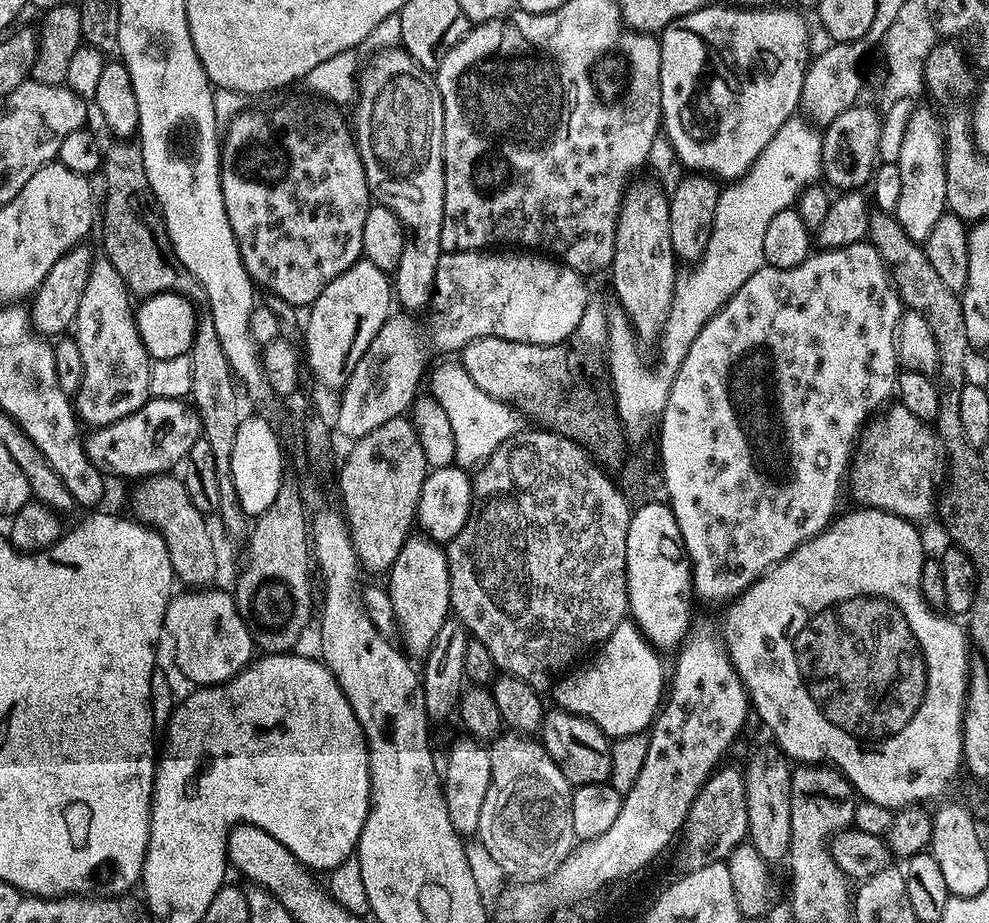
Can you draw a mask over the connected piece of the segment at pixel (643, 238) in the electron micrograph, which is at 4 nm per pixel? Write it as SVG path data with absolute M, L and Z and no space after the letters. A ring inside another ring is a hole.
M639 180L629 184L624 193L610 275L616 302L628 315L637 341L647 346L655 345L668 325L668 315L676 293L678 261L674 254L674 242L670 242L669 193L663 192L659 183L656 185L648 180Z

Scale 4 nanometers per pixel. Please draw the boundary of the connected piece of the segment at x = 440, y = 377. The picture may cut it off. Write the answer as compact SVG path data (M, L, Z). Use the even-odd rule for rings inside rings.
M459 362L442 364L433 374L431 371L430 380L431 376L431 395L441 404L443 410L446 410L446 415L450 418L451 429L454 430L454 443L457 446L455 467L465 470L475 469L488 460L494 454L494 450L498 450L498 446L502 446L502 442L506 442L511 436L515 436L517 432L521 431L522 424L519 420L521 417L518 415L517 409L505 401L478 390L478 386L474 386L474 378L470 378L470 374L466 374L463 364Z

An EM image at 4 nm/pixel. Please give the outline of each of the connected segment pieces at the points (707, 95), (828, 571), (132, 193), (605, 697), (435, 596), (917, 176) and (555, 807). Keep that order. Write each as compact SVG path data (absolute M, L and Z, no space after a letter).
M705 6L670 22L659 33L662 132L674 146L677 161L685 164L689 173L711 176L720 182L737 180L750 170L754 158L766 150L766 142L797 115L810 51L805 13L793 8Z
M860 506L857 512L839 515L824 532L819 532L802 546L795 548L780 564L775 564L765 576L760 576L741 596L723 609L724 644L731 654L744 685L751 707L772 731L775 747L797 765L823 764L836 769L856 790L857 797L869 804L899 810L923 805L924 800L936 800L962 772L964 758L964 710L968 701L970 637L959 619L937 610L922 592L922 568L926 559L924 540L913 521L881 508Z
M112 142L112 145L107 145L102 174L108 186L108 197L102 202L103 255L112 263L114 270L118 270L118 274L125 276L129 293L138 298L164 292L189 295L194 286L188 271L172 252L164 218L152 197L150 178L146 178L146 162L142 162L139 143Z
M625 618L616 627L614 634L610 634L610 638L606 638L603 644L595 649L591 659L584 662L589 664L581 663L573 667L556 681L550 692L556 699L555 707L561 712L573 712L594 722L609 738L625 738L643 733L651 729L666 696L666 668L664 672L660 656L661 653L653 648L635 622Z
M413 534L402 546L402 554L398 554L386 579L388 597L396 615L397 629L402 636L404 632L403 647L409 657L424 658L432 648L434 638L438 638L438 630L442 630L442 626L450 618L452 599L448 553L428 536Z
M918 106L910 118L902 143L902 154L896 162L902 173L902 191L895 210L896 221L906 230L911 240L922 242L930 238L930 232L938 218L947 209L946 154L944 153L944 125L937 109Z
M511 730L491 741L490 790L486 790L486 802L482 802L482 815L478 817L476 836L488 856L516 882L535 882L547 880L566 862L566 858L576 847L578 841L574 834L574 817L570 811L573 785L568 783L562 770L550 758L539 739L529 738Z

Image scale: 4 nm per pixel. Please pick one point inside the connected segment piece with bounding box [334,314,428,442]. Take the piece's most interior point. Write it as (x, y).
(382, 386)

